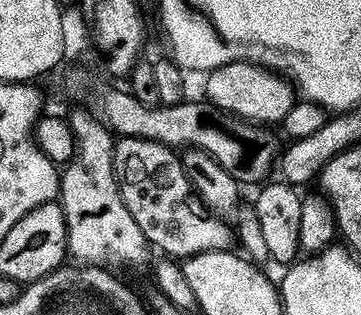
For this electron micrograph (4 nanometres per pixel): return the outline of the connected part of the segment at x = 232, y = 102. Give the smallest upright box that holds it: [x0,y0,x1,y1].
[206,62,295,124]

